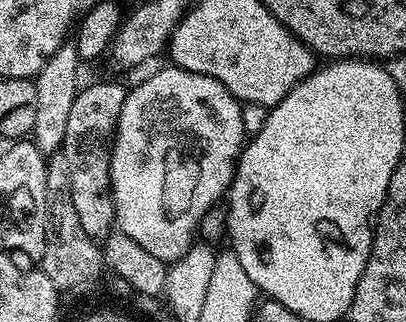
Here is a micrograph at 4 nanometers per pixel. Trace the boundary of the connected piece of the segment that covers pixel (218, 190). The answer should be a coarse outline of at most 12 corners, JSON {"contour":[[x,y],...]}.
{"contour":[[166,65],[128,90],[115,222],[168,265],[226,196],[243,108]]}

